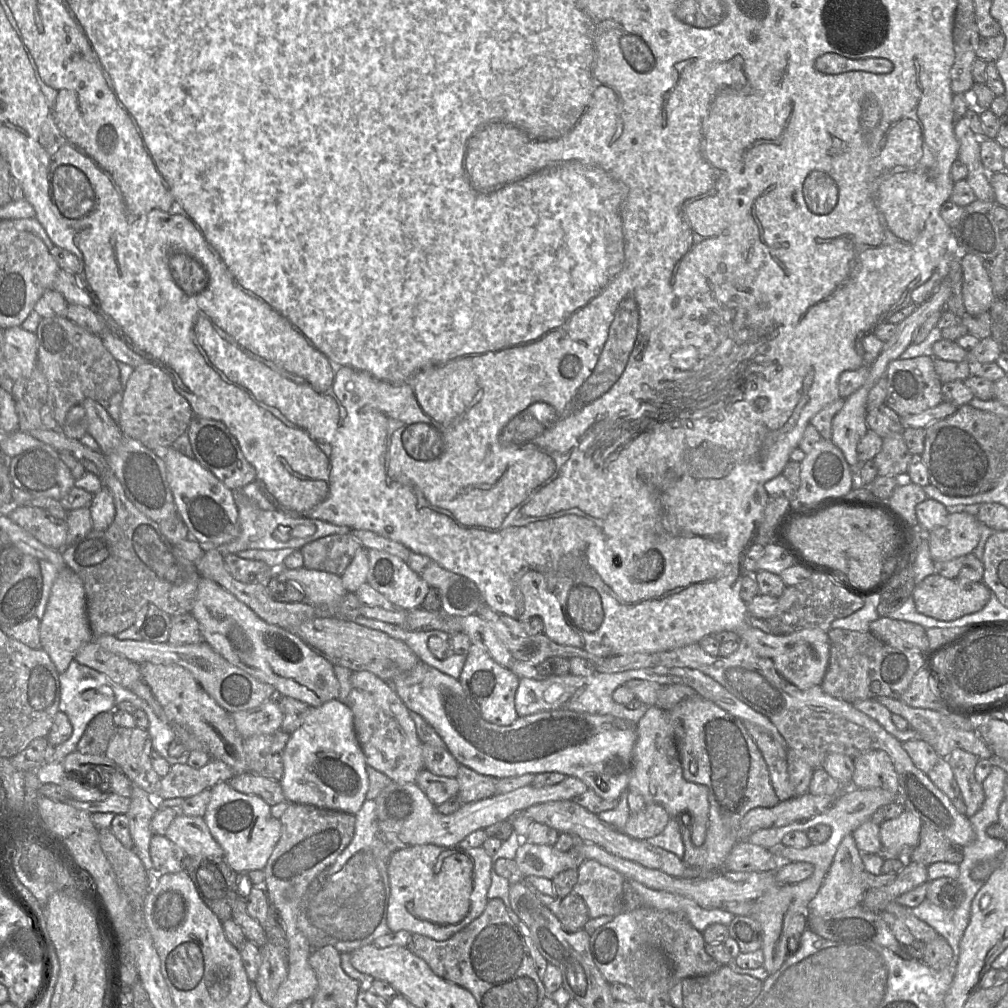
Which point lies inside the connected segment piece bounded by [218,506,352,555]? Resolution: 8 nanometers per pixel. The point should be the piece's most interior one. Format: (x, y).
(267, 530)

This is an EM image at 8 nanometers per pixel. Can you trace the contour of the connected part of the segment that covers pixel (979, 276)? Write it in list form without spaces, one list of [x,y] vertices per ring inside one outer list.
[[[960,254],[962,267],[962,297],[969,314],[989,312],[994,292],[988,272],[980,257],[974,254]]]

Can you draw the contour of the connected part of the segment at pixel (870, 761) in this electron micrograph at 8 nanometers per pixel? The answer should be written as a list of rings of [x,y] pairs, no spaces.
[[[871,750],[853,759],[854,773],[849,786],[859,789],[882,788],[898,794],[898,777],[889,755]]]

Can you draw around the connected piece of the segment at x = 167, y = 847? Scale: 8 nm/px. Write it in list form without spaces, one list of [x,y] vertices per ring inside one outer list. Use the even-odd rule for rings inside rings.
[[[153,834],[150,840],[151,875],[164,875],[186,871],[188,855],[164,835]]]

